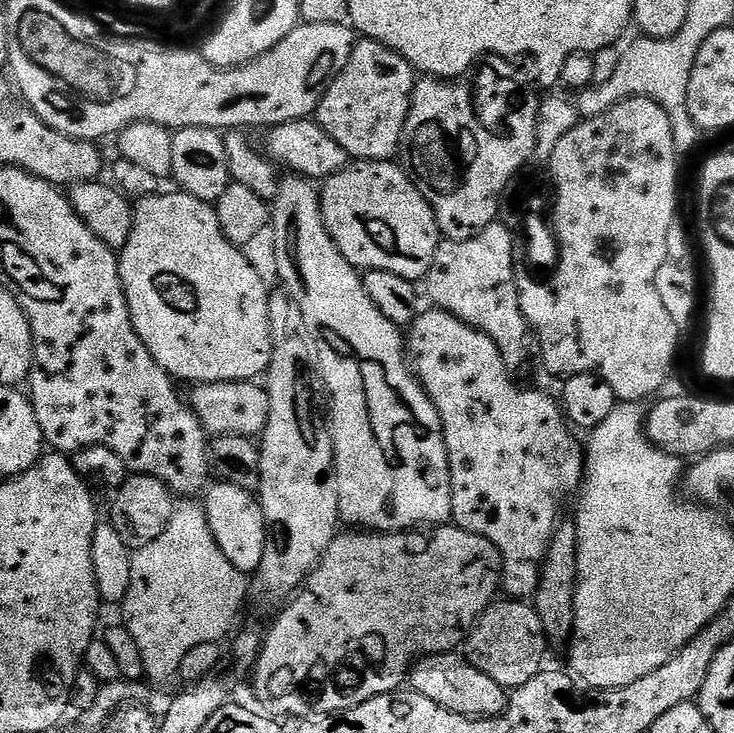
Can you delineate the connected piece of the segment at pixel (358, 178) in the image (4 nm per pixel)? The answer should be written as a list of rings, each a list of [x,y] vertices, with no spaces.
[[[356,160],[349,163],[348,167],[343,168],[341,172],[335,172],[323,181],[320,193],[320,209],[322,210],[322,222],[326,222],[326,230],[330,234],[330,238],[334,238],[334,242],[338,246],[338,250],[342,254],[342,258],[346,258],[346,262],[350,262],[357,270],[386,270],[390,274],[398,274],[398,278],[406,278],[413,282],[420,282],[427,277],[430,266],[434,262],[434,254],[438,250],[441,242],[440,228],[436,224],[436,215],[434,210],[426,202],[426,198],[416,188],[416,183],[412,181],[412,177],[404,171],[399,163],[392,160]]]

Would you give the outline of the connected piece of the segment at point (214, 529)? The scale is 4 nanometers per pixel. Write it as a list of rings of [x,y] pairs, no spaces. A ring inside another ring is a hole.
[[[220,480],[207,487],[202,503],[207,514],[207,524],[214,540],[221,547],[222,554],[230,559],[238,571],[254,574],[261,566],[268,537],[259,497],[253,492],[246,491],[244,487]]]

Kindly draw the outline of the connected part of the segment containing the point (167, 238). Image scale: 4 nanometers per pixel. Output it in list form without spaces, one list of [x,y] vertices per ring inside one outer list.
[[[164,190],[155,196],[147,196],[135,201],[130,242],[126,242],[126,246],[119,249],[118,252],[122,286],[128,299],[130,318],[134,322],[134,330],[138,334],[138,338],[146,346],[146,350],[150,350],[154,362],[158,362],[158,366],[162,366],[162,370],[166,370],[168,375],[177,381],[189,380],[189,385],[192,386],[209,384],[210,382],[234,382],[235,380],[255,381],[267,373],[270,366],[270,354],[272,353],[270,310],[268,309],[270,288],[264,285],[264,280],[260,277],[259,270],[240,252],[243,251],[237,245],[231,244],[226,238],[226,234],[222,234],[222,226],[218,222],[218,214],[209,201],[199,200],[191,196],[190,193],[179,190],[173,190],[173,192]]]

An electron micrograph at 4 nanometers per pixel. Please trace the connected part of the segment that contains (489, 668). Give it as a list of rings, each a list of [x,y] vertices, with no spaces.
[[[500,598],[488,605],[488,609],[480,615],[472,631],[466,637],[466,659],[470,661],[486,678],[494,678],[498,686],[511,690],[518,686],[526,686],[530,678],[537,676],[545,667],[544,648],[549,647],[549,642],[544,636],[542,622],[538,618],[535,607],[520,598]]]

